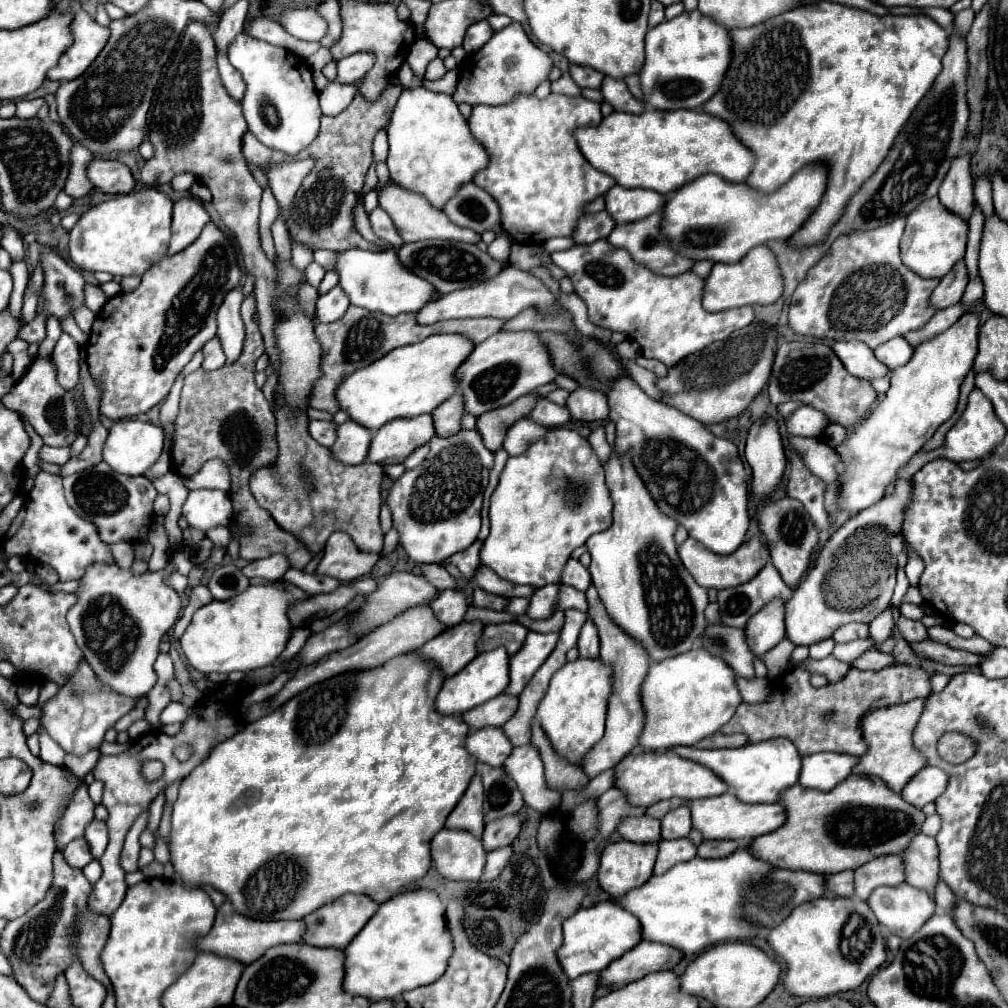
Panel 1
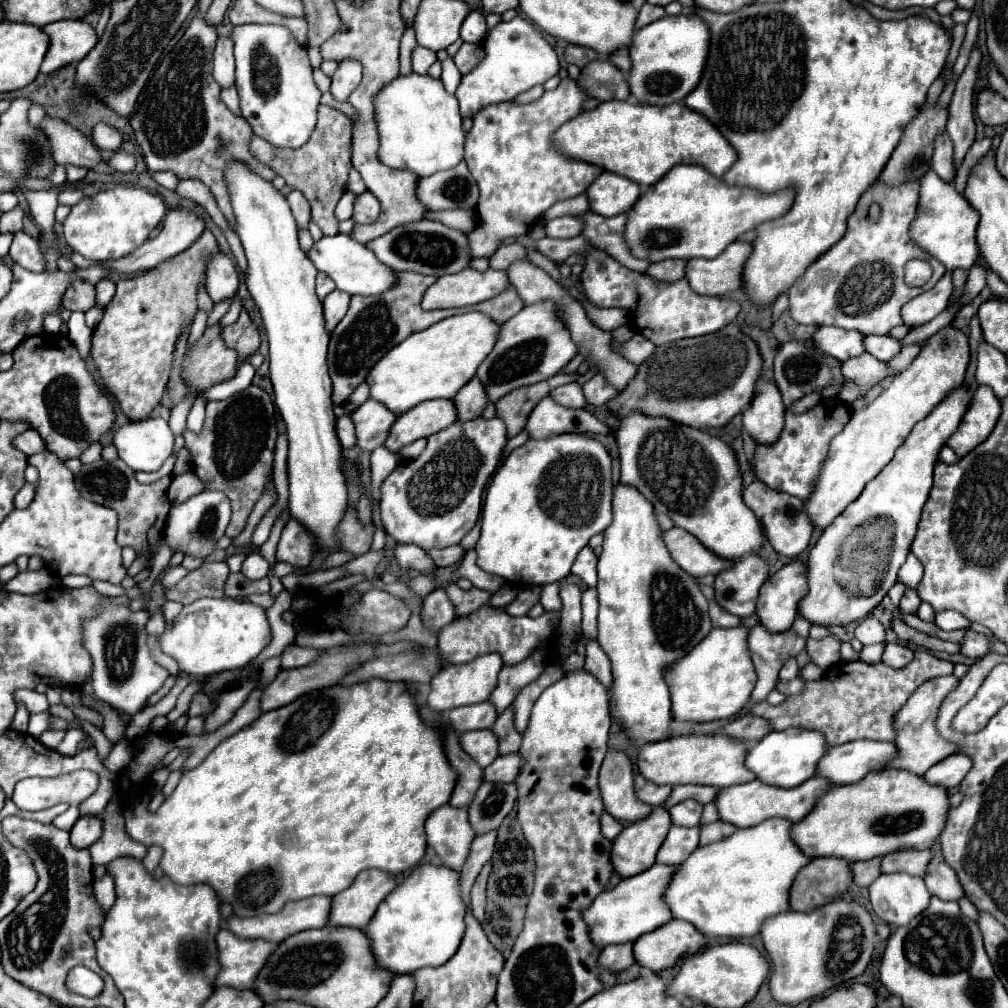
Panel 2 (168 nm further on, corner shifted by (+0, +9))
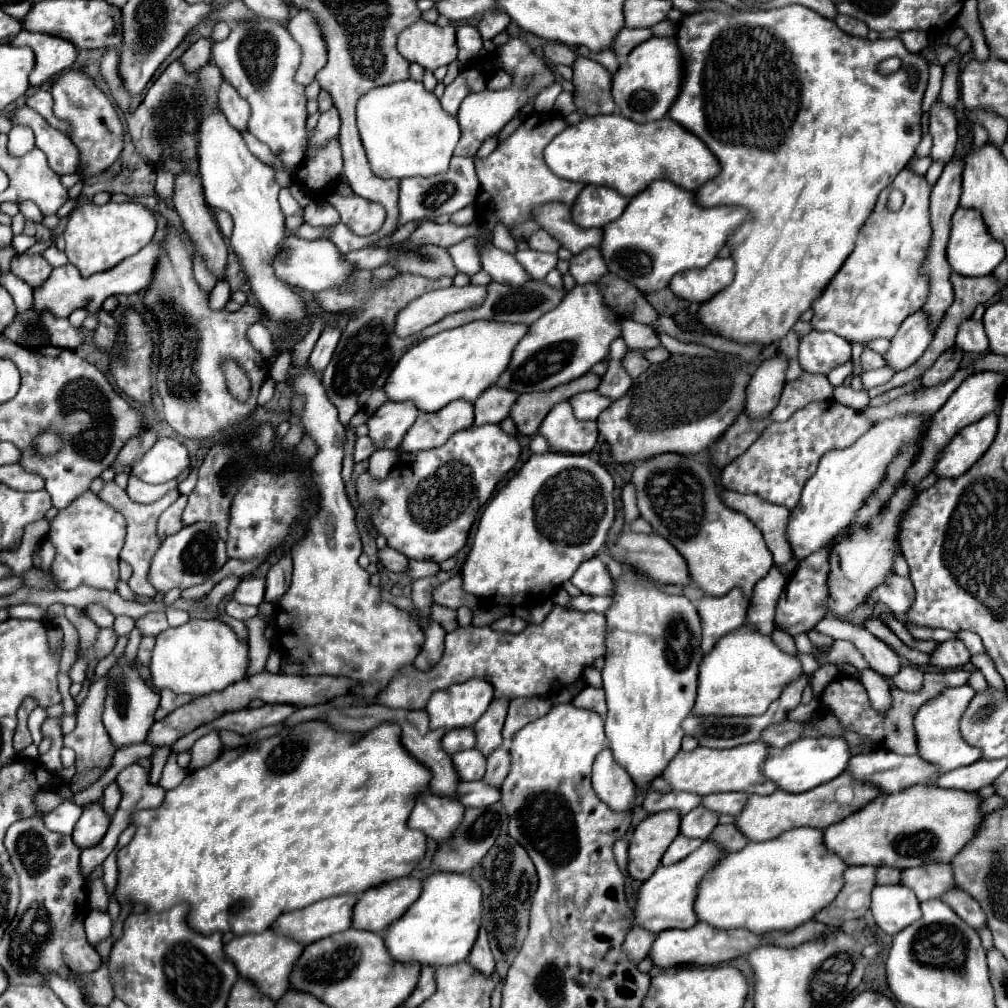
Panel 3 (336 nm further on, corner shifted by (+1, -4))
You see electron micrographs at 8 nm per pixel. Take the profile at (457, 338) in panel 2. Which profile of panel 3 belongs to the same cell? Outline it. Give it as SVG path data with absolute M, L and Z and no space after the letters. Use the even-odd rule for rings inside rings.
M471 322L461 328L439 332L411 346L393 368L383 392L389 402L413 402L421 412L437 412L453 400L475 402L477 396L497 382L497 374L509 364L513 346L527 326L509 322Z

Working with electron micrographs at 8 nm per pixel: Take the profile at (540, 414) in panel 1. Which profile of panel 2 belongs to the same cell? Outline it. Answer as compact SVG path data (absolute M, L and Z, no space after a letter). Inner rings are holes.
M578 383L562 385L562 387L554 389L554 391L550 393L550 397L554 397L554 399L556 399L560 405L564 405L564 407L574 407L574 409L578 409L578 407L586 407L586 405L588 405L588 401L586 401L586 397L584 397L584 393L582 393L582 385L578 385Z

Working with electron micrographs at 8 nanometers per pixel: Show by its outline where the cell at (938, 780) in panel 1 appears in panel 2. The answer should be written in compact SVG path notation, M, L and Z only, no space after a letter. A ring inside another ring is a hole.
M956 753L946 757L944 761L936 763L934 767L930 767L924 773L924 779L928 783L936 783L936 785L946 785L946 787L956 787L960 785L960 781L966 777L966 773L970 771L972 761L970 757L966 757L964 753Z

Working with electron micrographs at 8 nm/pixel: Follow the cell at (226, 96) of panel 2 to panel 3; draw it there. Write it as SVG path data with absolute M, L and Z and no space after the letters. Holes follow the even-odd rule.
M245 130L245 132L241 132L241 136L243 136L243 142L247 144L247 148L261 160L261 162L265 162L265 164L273 164L273 166L277 166L277 168L283 168L283 164L281 162L277 162L275 158L273 158L273 154L271 154L271 150L263 144L263 142L259 142L249 130Z

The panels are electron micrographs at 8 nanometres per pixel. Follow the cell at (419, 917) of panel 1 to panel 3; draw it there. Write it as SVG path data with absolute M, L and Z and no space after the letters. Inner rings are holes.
M435 872L423 880L421 896L407 912L385 930L385 946L389 956L401 964L417 962L421 966L451 966L463 962L477 938L483 918L481 888L469 874Z

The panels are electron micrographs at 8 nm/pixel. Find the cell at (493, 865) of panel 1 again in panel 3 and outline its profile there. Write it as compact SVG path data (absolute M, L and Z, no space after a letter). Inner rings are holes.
M485 926L479 928L477 942L475 942L475 946L471 948L471 954L469 954L467 960L469 960L477 970L481 970L483 974L491 974L491 972L495 970L495 960L493 960L493 954L491 954L491 950L489 950Z

